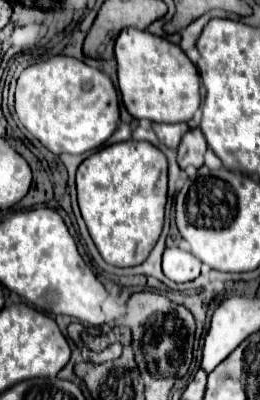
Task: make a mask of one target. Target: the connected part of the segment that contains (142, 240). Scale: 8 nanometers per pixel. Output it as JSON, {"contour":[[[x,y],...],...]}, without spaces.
{"contour":[[[127,140],[101,148],[77,170],[77,200],[89,234],[111,266],[137,266],[157,244],[167,204],[167,158],[149,142]]]}

